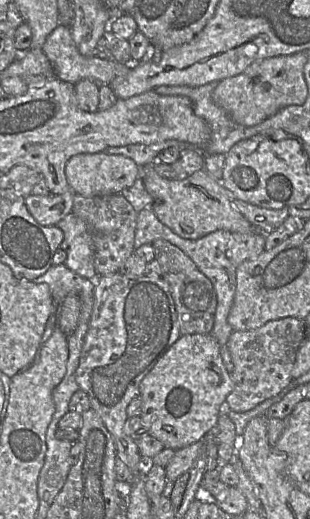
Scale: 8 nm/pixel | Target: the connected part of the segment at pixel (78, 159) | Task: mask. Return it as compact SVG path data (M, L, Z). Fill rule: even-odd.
M104 151L77 154L66 163L65 174L71 191L84 197L121 193L140 177L140 168L133 159L124 155L112 155Z

